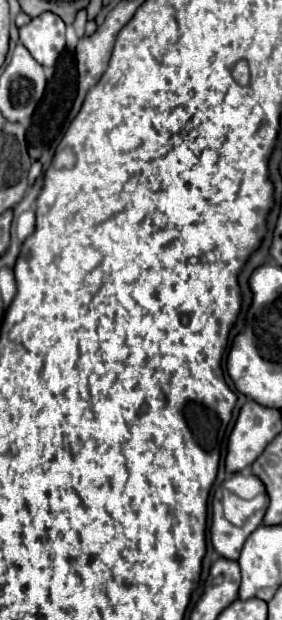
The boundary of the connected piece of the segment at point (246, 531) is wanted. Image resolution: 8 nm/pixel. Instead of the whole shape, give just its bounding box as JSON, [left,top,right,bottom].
[210,497,264,561]

